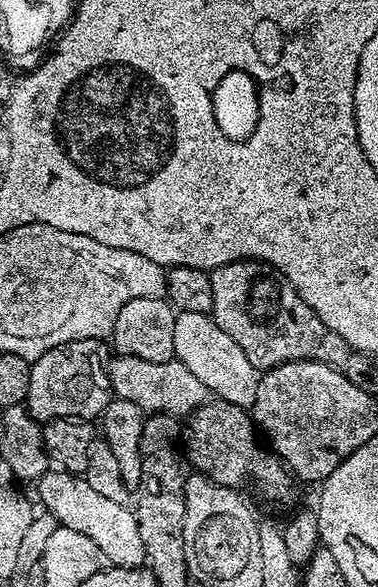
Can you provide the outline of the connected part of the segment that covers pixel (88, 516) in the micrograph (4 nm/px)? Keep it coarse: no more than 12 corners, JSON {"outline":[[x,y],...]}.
{"outline":[[59,468],[38,480],[43,509],[90,536],[112,566],[146,559],[135,513]]}

